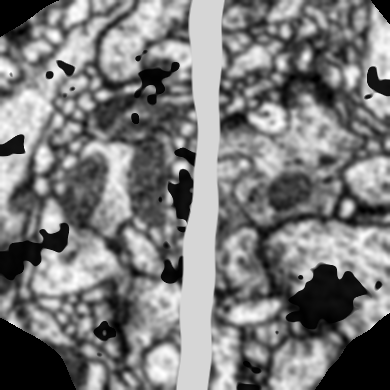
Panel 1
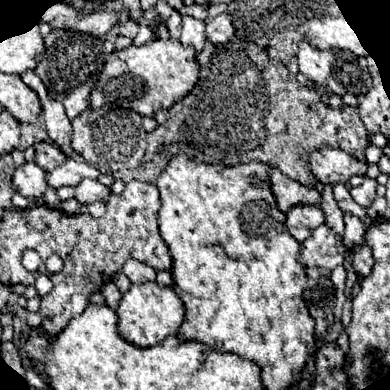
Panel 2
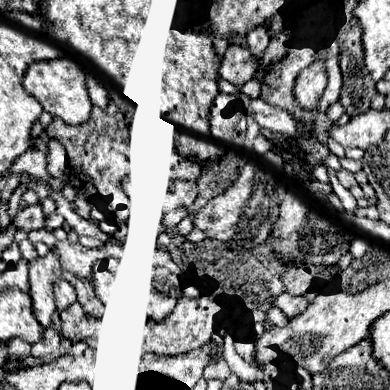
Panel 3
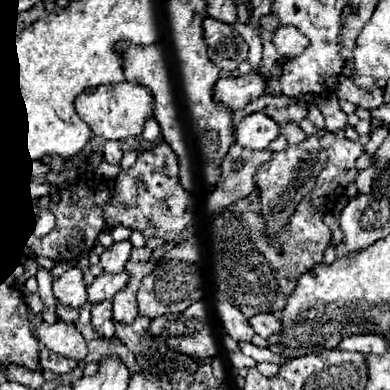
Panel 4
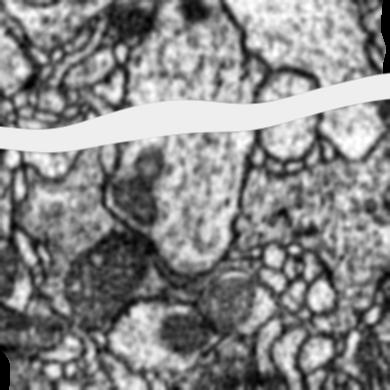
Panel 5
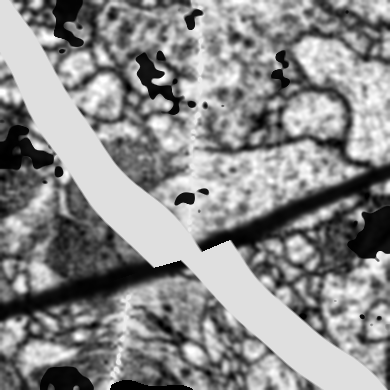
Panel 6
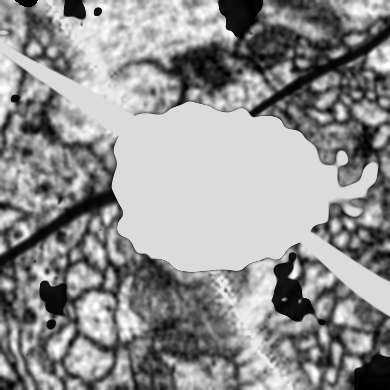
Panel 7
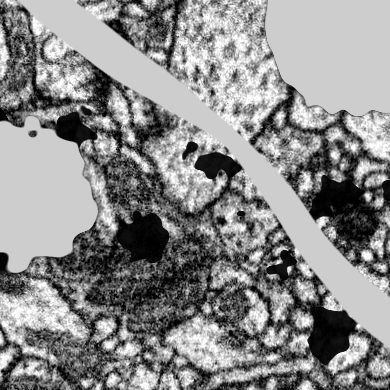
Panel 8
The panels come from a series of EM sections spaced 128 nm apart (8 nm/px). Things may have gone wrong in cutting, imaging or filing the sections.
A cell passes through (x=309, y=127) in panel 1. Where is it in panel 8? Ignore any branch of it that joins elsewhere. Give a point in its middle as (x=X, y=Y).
(x=277, y=156)

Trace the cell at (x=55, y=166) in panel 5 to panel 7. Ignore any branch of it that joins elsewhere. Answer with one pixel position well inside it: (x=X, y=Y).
(x=369, y=113)

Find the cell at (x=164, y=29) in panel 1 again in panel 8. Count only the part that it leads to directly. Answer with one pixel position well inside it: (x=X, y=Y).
(x=210, y=345)

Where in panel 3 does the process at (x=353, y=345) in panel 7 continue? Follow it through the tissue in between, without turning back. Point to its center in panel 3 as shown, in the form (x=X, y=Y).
(x=293, y=306)

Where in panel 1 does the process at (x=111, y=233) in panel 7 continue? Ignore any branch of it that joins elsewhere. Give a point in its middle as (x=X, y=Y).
(x=236, y=17)

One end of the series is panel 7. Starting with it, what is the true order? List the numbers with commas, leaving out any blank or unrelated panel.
7, 6, 5, 2, 4, 8, 3, 1

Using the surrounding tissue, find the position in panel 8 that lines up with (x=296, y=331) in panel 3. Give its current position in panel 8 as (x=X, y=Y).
(x=106, y=354)

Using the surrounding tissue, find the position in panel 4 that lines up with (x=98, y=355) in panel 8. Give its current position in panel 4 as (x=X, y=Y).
(x=260, y=349)

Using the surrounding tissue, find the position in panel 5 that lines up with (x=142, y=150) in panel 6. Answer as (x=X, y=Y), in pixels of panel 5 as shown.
(x=244, y=290)

